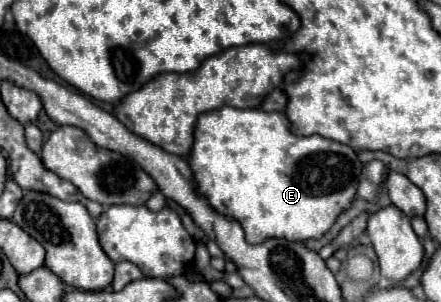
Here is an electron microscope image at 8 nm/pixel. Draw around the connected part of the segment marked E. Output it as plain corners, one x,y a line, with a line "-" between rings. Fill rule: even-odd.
227,105
197,117
193,147
187,155
187,163
193,169
197,193
205,197
217,213
237,221
245,231
245,239
253,245
275,237
287,241
307,241
327,233
337,215
351,205
357,191
357,177
361,175
363,167
363,163
357,161
355,149
349,145
325,139
321,135
293,135
283,113
235,109

